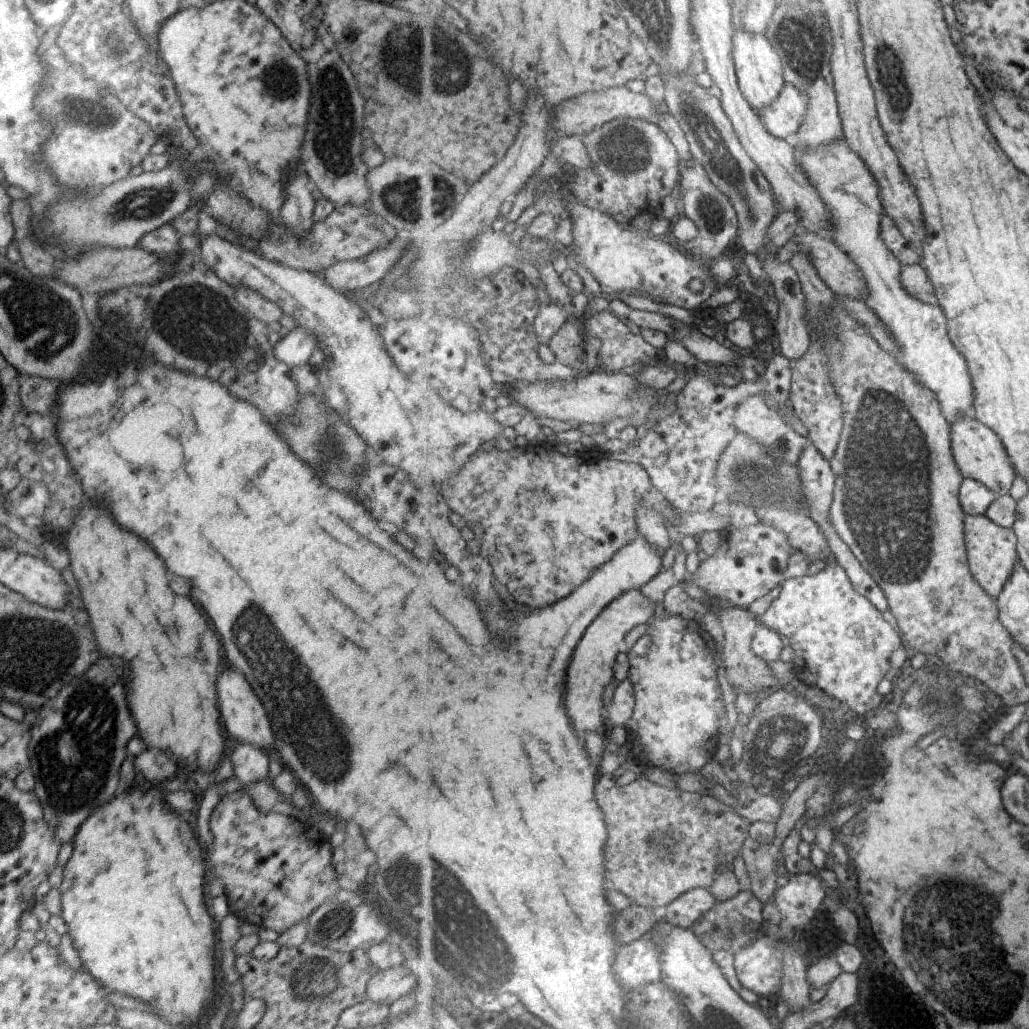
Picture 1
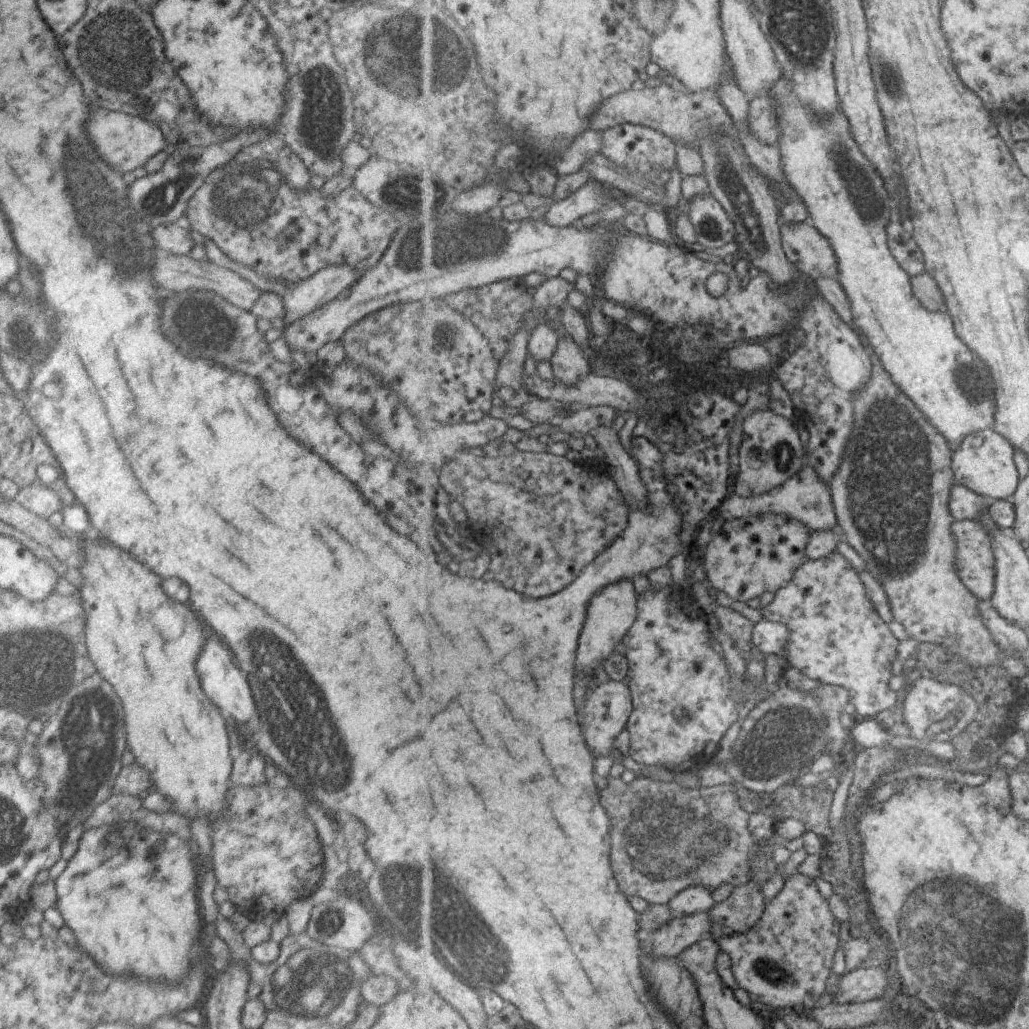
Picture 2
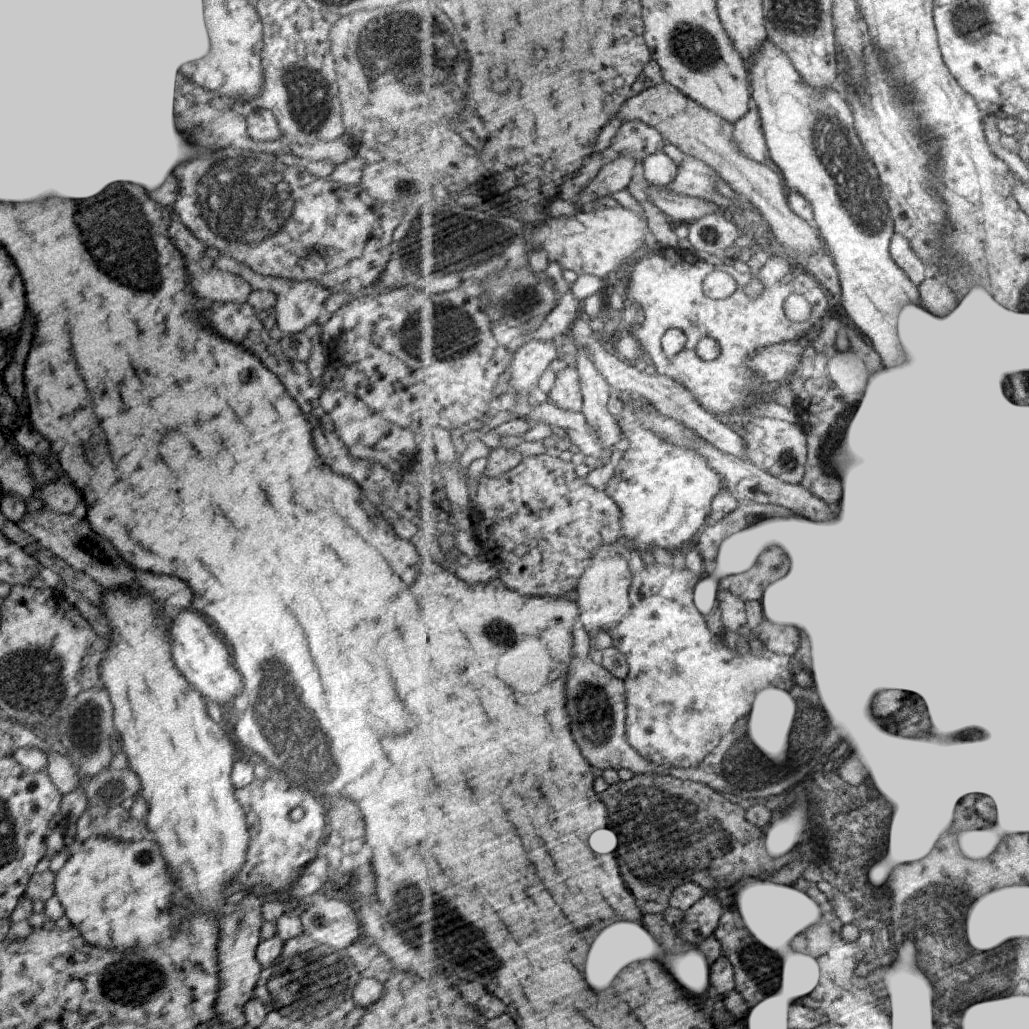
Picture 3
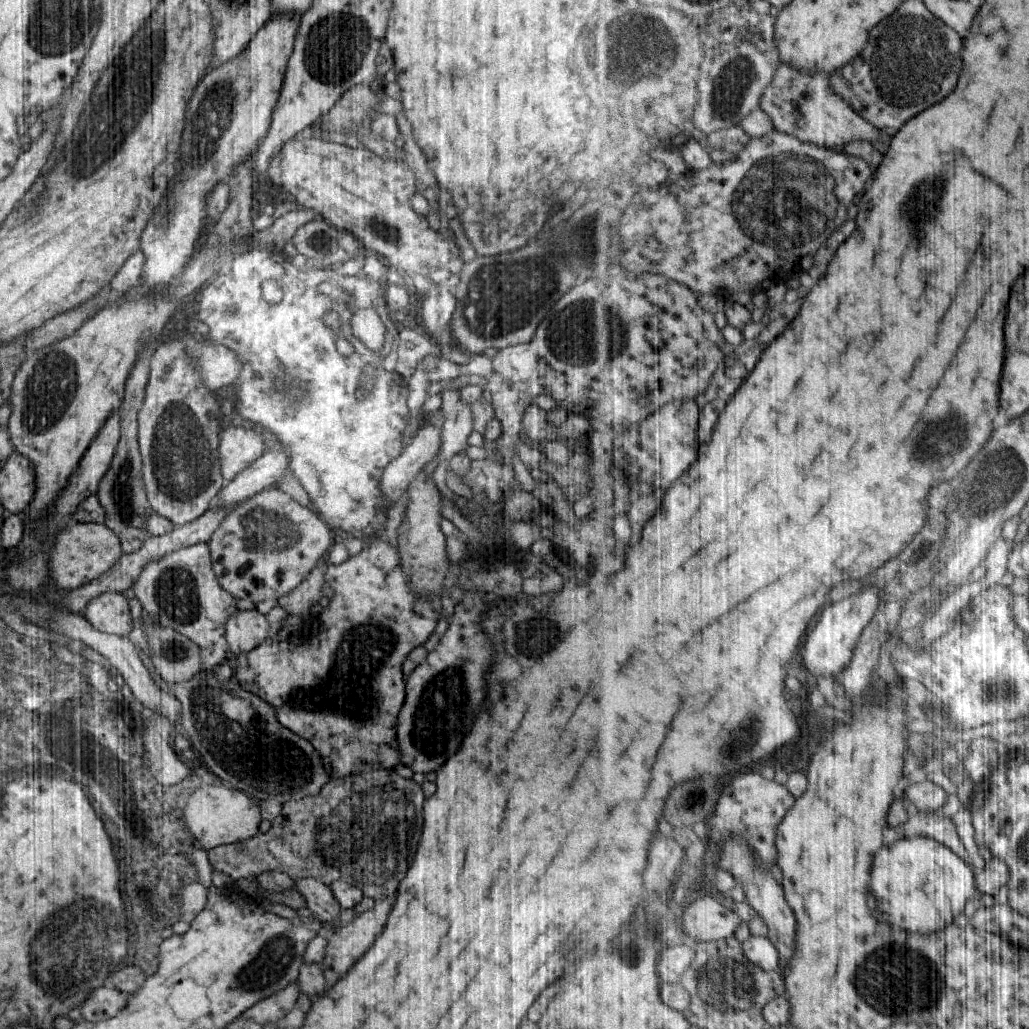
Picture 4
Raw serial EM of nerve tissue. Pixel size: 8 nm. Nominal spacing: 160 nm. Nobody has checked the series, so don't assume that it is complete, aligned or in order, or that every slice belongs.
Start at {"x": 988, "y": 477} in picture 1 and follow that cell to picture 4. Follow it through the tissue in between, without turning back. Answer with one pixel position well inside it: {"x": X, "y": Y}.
{"x": 14, "y": 485}

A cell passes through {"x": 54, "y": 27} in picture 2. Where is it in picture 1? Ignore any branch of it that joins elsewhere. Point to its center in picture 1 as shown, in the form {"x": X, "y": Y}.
{"x": 48, "y": 0}

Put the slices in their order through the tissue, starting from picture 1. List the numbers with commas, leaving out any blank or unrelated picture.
1, 2, 3, 4

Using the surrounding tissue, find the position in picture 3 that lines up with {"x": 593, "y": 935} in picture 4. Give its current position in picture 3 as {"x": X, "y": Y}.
{"x": 435, "y": 935}

